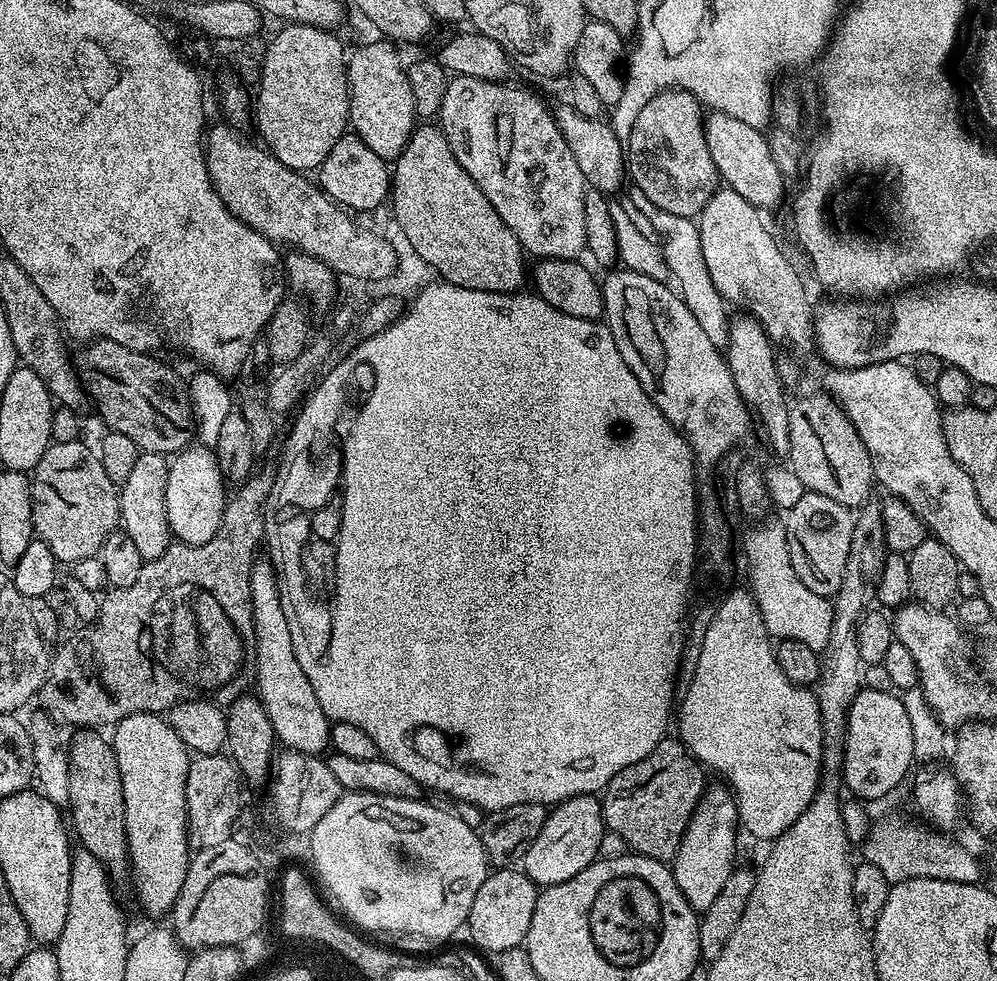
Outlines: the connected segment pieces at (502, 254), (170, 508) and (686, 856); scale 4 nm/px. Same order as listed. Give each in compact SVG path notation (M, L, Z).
M424 122L415 129L414 135L396 157L390 168L390 205L392 216L400 227L400 233L429 263L441 281L470 290L487 292L518 292L526 284L526 253L518 238L498 218L498 210L490 202L474 180L462 170L454 158L454 150L446 142L444 133L432 122Z
M189 446L182 452L177 452L171 457L166 478L166 518L173 537L181 544L205 544L218 534L218 526L224 517L226 479L220 472L219 462L216 460L215 451L211 447L196 448Z
M705 787L704 796L696 804L692 817L688 819L686 830L680 839L676 856L670 861L674 878L678 882L678 890L682 890L682 898L690 902L697 914L710 910L714 898L722 891L726 878L730 878L736 856L736 832L738 833L738 817L736 801L727 787Z

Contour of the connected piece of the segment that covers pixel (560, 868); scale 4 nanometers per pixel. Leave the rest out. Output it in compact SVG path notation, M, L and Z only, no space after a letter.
M595 795L575 796L555 805L549 811L542 826L542 834L534 838L530 850L526 850L522 861L524 871L537 886L547 886L566 882L574 878L593 860L600 856L600 843L604 827L604 810L601 801Z

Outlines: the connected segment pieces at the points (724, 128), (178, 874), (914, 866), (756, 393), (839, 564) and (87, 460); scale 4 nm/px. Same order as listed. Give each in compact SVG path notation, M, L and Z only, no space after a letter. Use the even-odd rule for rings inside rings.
M709 111L704 122L704 137L706 146L710 146L710 158L714 158L716 175L727 187L761 210L779 206L786 177L778 170L774 154L770 154L767 135L761 129L746 126L739 118L730 118L730 114Z
M135 712L122 718L110 736L110 746L116 755L118 770L122 774L122 794L126 814L126 838L130 861L130 880L136 883L136 896L152 916L167 917L176 904L186 878L190 849L188 846L188 818L186 800L187 768L190 749L163 715L154 712Z
M884 816L876 825L873 823L863 837L863 859L878 866L889 885L914 878L938 878L963 884L981 883L979 862L958 841L951 840L948 837L951 835L943 831L933 830L915 819L912 820L903 820L900 816Z
M740 314L728 326L728 347L726 359L728 369L734 378L734 386L738 386L738 394L754 413L755 419L760 419L764 432L768 435L768 444L780 454L787 453L790 446L790 426L788 425L789 401L786 393L780 388L780 380L775 372L777 353L772 352L773 341L769 340L764 327L753 316Z
M805 490L802 498L786 509L785 516L788 517L782 521L782 527L794 574L798 574L798 578L802 578L802 583L814 590L814 594L829 598L835 596L844 577L846 558L850 554L853 513L834 502L834 498Z
M83 439L74 442L55 442L48 445L46 454L30 473L32 482L32 530L35 539L46 542L61 565L71 566L82 558L97 555L111 532L120 524L120 494L117 485L102 470L102 462L95 451L84 445Z

